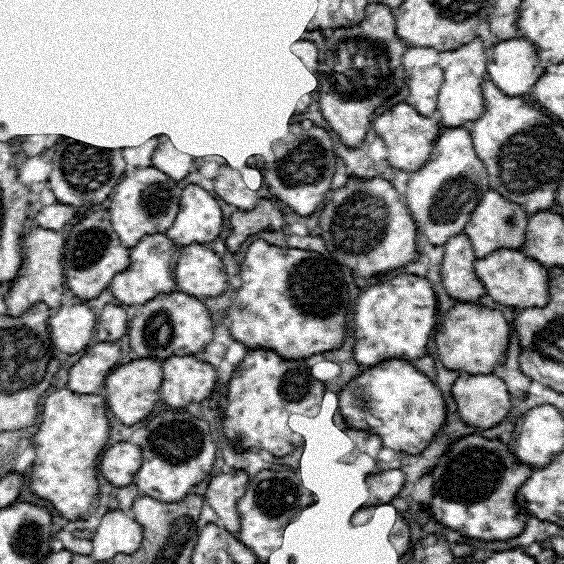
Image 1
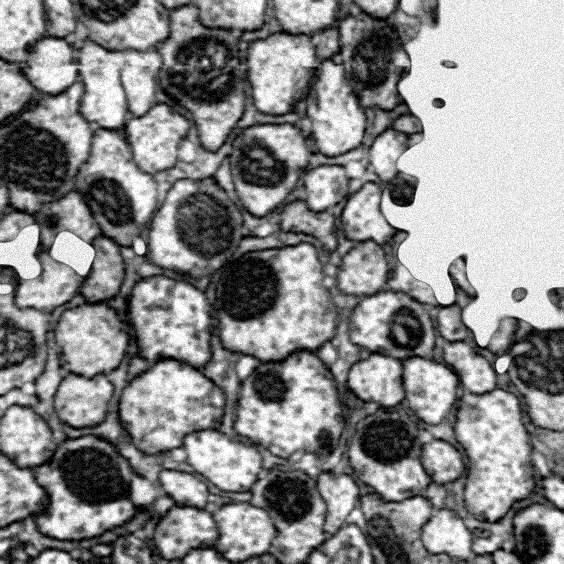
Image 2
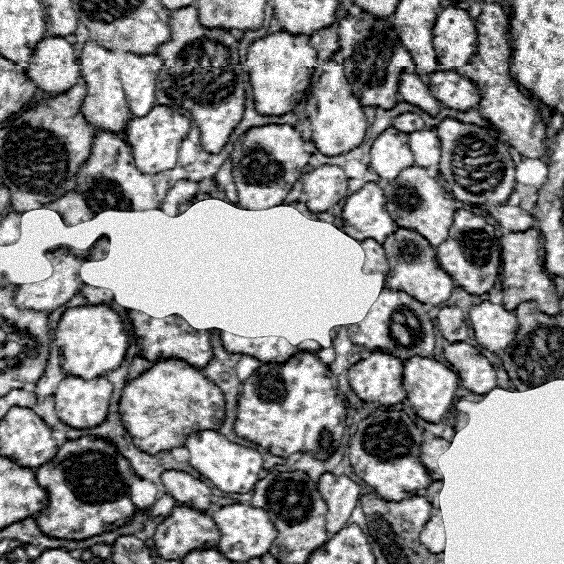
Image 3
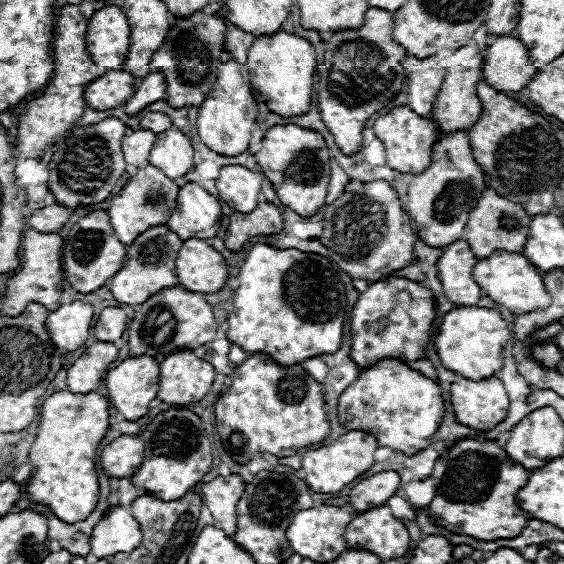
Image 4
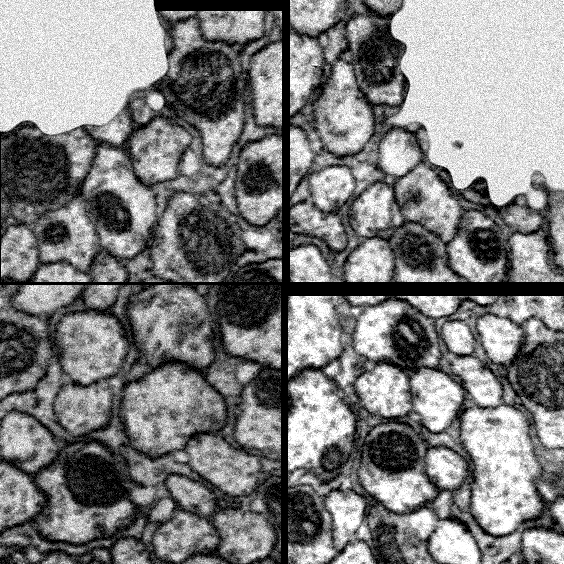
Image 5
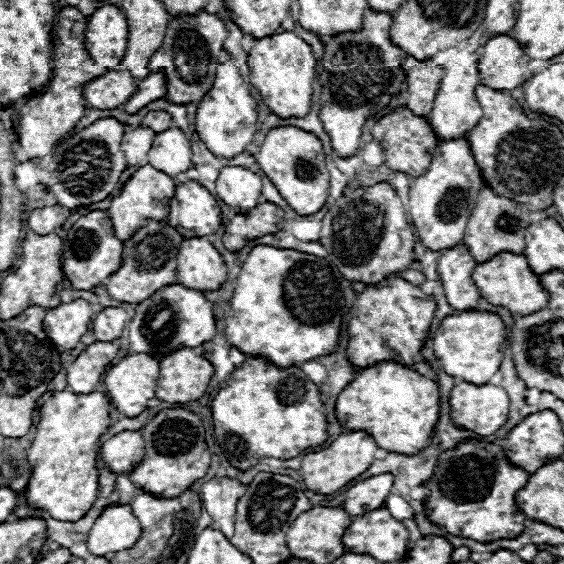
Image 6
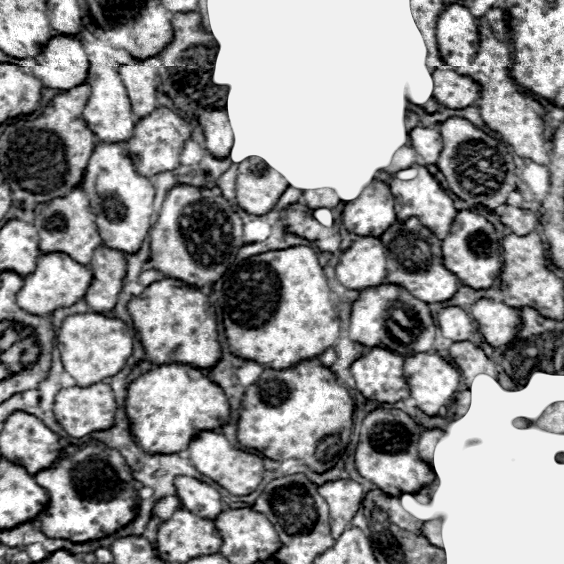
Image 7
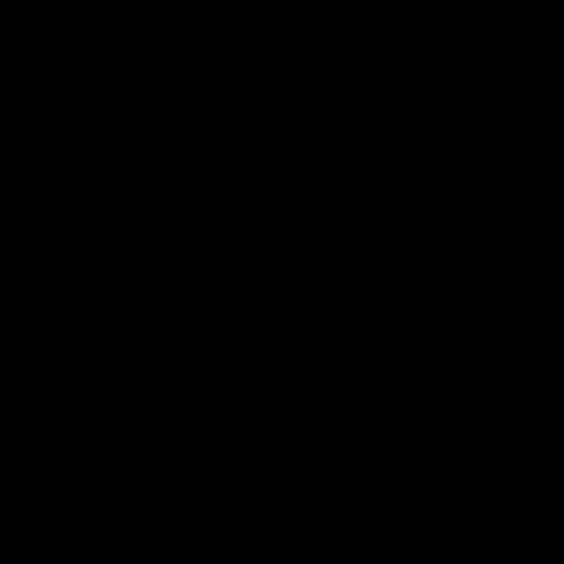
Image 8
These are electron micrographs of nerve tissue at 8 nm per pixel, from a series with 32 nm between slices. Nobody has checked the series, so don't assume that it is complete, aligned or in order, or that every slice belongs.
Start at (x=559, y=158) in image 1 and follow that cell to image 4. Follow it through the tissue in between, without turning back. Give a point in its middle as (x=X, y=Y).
(x=525, y=157)

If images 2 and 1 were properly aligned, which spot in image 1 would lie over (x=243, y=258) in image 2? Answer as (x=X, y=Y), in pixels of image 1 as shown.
(x=320, y=258)

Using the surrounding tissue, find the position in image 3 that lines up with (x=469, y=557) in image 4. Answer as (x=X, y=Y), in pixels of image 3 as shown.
(x=94, y=557)

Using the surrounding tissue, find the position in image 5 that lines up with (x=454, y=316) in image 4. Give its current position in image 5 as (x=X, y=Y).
(x=108, y=319)

